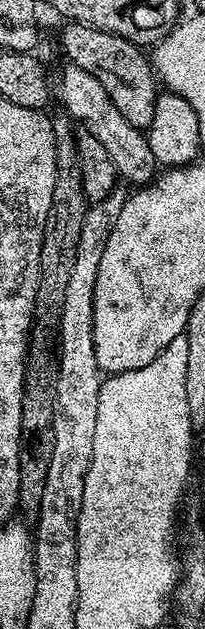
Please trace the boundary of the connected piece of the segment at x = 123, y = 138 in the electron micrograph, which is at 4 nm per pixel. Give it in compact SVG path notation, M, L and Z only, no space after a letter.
M66 64L59 76L56 78L56 98L66 105L65 113L81 129L87 130L104 148L108 151L108 156L112 156L112 164L116 164L119 175L131 182L131 187L141 188L154 181L159 173L160 167L156 156L152 156L152 148L148 144L145 133L137 130L124 116L120 116L116 104L112 104L112 96L104 92L104 84L96 80L94 74L84 72L84 68L73 64Z

